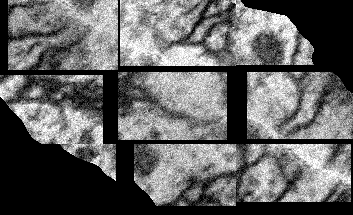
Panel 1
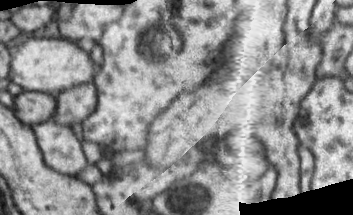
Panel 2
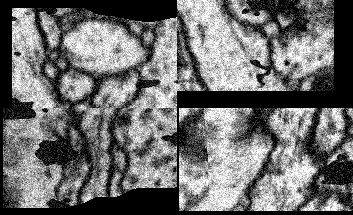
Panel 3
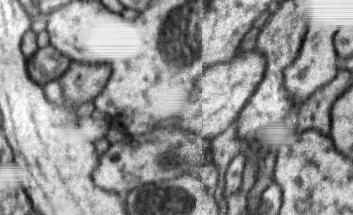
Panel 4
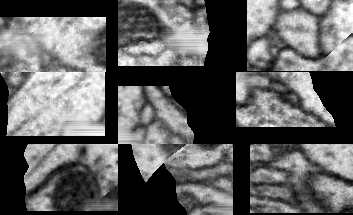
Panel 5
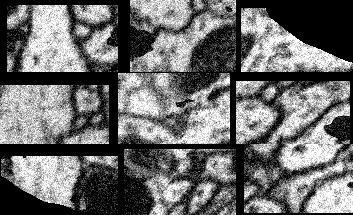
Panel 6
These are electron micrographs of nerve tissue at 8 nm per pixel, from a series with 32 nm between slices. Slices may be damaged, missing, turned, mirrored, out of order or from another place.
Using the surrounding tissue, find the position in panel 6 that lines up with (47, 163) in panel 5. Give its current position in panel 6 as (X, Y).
(65, 194)

